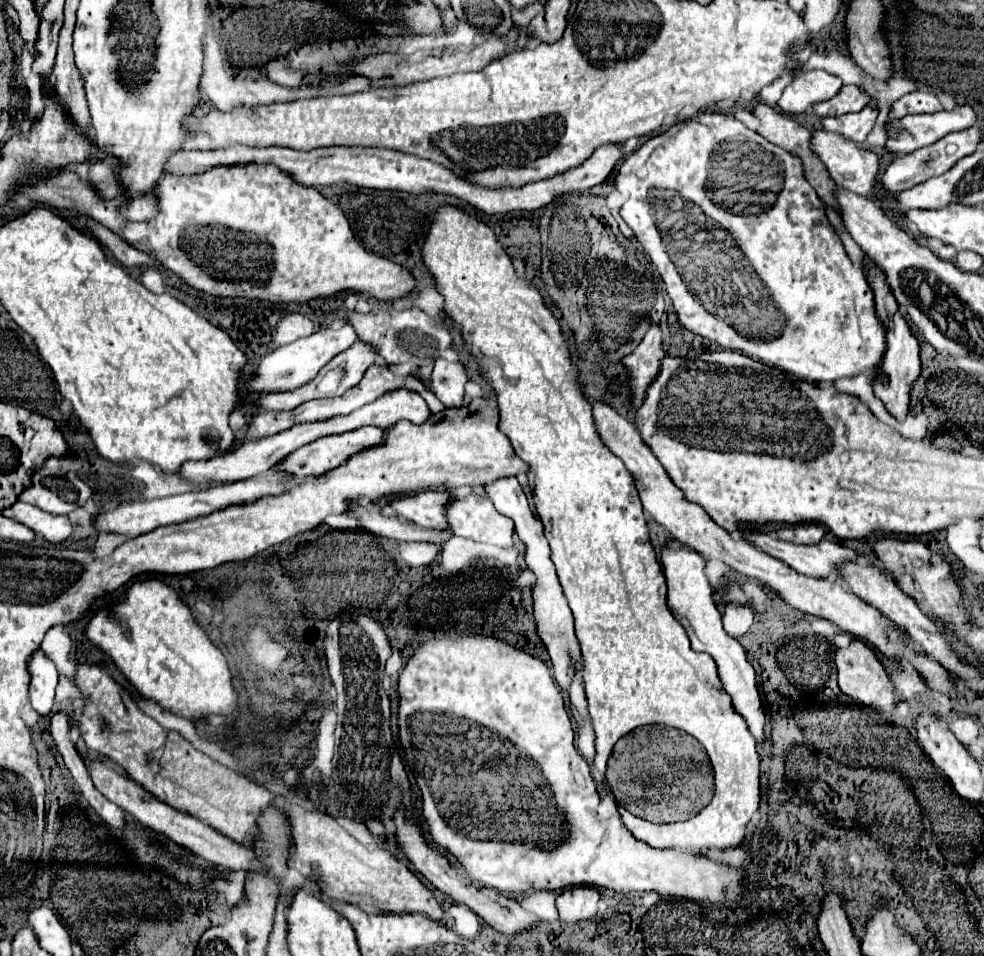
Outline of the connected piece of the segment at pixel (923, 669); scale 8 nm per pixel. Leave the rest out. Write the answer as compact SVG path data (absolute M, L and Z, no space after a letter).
M592 402L594 406L594 420L596 420L596 428L598 434L602 436L602 440L606 442L606 446L624 460L626 470L632 474L636 490L640 492L640 500L644 510L662 526L668 528L668 532L672 534L672 538L676 538L678 542L694 548L696 552L700 552L704 558L718 558L722 560L726 566L730 566L732 570L736 570L742 576L748 578L756 578L760 584L768 586L772 592L776 592L786 604L790 604L796 610L802 610L806 614L812 616L820 616L826 618L830 622L834 622L836 626L840 626L840 630L858 636L862 640L872 642L882 654L886 654L888 658L894 658L896 654L902 656L904 660L908 660L928 682L930 688L938 690L940 694L946 694L948 698L956 700L958 704L966 706L964 694L958 692L954 688L954 684L948 678L948 672L942 664L934 662L930 656L922 654L922 652L914 652L914 648L910 648L906 644L906 636L900 638L900 642L890 642L886 638L886 630L894 628L894 624L884 618L876 608L870 608L870 604L858 600L858 596L854 596L852 592L844 590L838 578L810 578L810 576L802 576L798 572L794 572L790 566L782 564L780 560L774 560L772 556L766 556L762 550L754 548L752 544L748 544L742 536L726 532L724 528L720 528L714 520L710 520L710 516L706 516L706 512L694 504L688 502L682 494L682 490L678 486L672 484L670 476L666 474L666 470L662 468L662 464L658 462L658 458L652 454L652 450L646 446L646 442L642 440L642 436L638 434L636 426L632 422L628 422L624 416L620 416L616 410L612 410L610 406L602 404L602 402Z

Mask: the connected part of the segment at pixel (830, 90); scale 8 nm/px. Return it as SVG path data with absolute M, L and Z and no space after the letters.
M802 70L792 78L792 82L784 88L780 98L782 112L806 112L812 104L830 100L842 88L842 80L826 70Z

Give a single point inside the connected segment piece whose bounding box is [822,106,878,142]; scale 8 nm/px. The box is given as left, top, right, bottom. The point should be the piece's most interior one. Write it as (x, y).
(856, 126)

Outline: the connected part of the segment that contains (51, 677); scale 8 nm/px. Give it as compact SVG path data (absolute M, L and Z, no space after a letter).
M42 650L34 652L30 658L30 704L40 716L48 716L54 702L54 690L58 684L58 672L52 660L44 656Z

